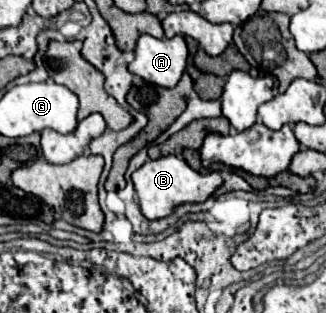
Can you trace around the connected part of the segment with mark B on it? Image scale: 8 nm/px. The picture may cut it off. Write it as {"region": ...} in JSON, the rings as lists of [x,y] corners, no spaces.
{"region":[[[162,156],[158,160],[148,160],[142,168],[138,168],[132,174],[132,182],[140,200],[142,214],[148,220],[160,220],[170,216],[180,204],[194,204],[204,202],[208,196],[212,196],[214,190],[222,186],[222,178],[218,172],[210,174],[198,174],[192,170],[182,158],[178,156]]]}

